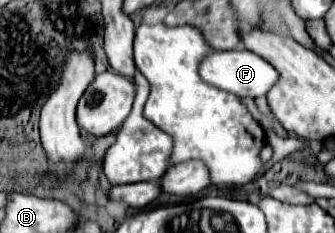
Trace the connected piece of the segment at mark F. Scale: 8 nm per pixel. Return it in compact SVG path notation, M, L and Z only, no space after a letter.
M234 49L234 51L214 51L212 55L208 55L202 65L200 65L200 77L206 83L212 83L214 87L220 87L228 93L240 95L240 97L260 97L266 95L270 91L270 87L274 87L274 83L278 83L278 71L260 55L248 51L248 49Z

